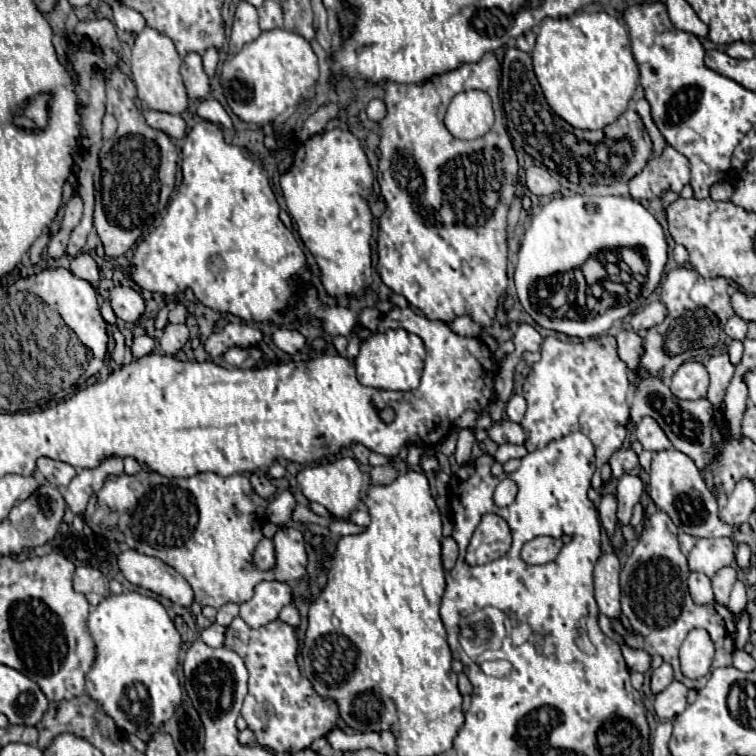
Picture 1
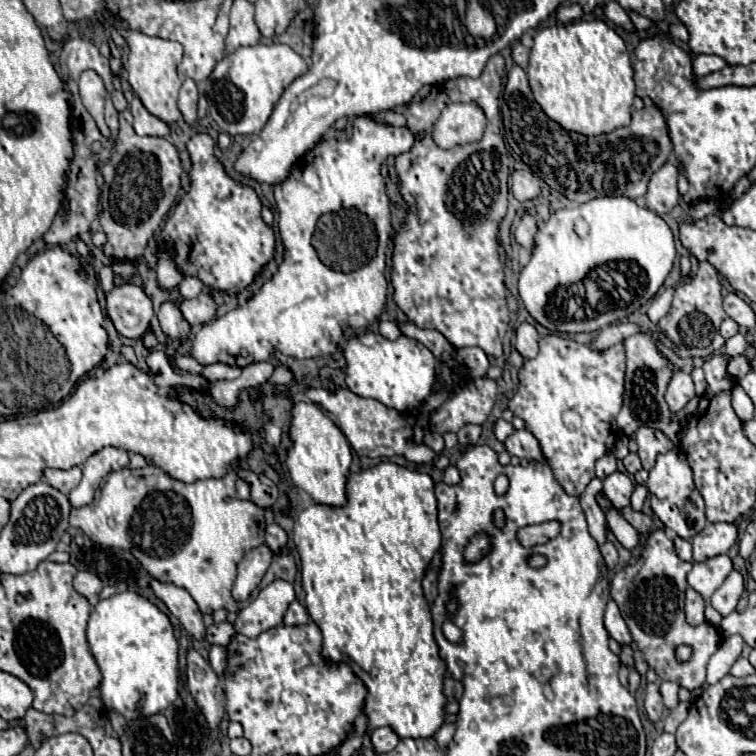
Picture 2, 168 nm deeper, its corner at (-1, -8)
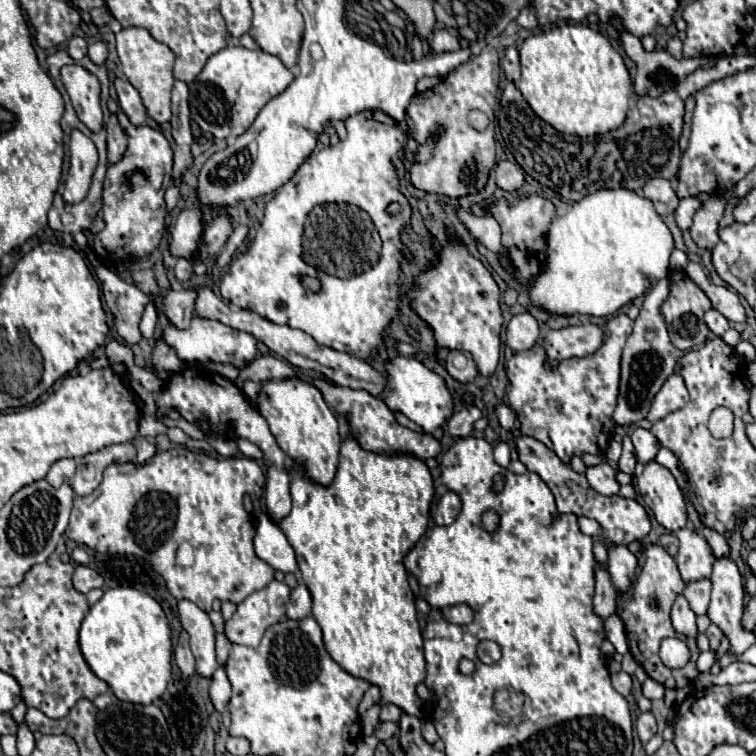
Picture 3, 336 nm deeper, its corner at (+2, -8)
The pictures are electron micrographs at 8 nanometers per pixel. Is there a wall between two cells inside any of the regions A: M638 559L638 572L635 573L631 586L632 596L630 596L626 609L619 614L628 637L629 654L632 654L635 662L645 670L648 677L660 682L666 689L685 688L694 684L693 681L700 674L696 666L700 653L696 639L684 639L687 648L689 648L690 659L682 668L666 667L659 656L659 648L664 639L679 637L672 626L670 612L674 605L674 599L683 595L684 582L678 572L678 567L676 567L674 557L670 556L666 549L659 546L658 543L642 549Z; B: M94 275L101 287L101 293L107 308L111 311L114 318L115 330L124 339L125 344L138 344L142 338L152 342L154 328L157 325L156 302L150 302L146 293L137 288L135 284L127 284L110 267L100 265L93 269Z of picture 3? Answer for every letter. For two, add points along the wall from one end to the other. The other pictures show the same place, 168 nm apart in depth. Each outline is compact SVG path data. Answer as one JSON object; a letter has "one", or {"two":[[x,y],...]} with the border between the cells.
{"A":"one","B":{"two":[[149,301],[143,308],[138,324],[139,331],[143,337]]}}

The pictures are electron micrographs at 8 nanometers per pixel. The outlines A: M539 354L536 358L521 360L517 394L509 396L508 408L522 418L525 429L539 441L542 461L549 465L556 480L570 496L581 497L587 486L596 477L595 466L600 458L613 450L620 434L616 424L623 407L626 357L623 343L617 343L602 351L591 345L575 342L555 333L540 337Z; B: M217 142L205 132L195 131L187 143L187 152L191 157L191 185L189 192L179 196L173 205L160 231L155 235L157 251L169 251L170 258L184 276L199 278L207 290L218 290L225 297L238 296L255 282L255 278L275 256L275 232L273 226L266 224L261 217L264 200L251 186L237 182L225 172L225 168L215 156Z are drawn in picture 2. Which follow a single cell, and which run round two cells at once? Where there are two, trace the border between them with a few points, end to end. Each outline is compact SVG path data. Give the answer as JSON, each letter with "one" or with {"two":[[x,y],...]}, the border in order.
{"A":"one","B":"one"}

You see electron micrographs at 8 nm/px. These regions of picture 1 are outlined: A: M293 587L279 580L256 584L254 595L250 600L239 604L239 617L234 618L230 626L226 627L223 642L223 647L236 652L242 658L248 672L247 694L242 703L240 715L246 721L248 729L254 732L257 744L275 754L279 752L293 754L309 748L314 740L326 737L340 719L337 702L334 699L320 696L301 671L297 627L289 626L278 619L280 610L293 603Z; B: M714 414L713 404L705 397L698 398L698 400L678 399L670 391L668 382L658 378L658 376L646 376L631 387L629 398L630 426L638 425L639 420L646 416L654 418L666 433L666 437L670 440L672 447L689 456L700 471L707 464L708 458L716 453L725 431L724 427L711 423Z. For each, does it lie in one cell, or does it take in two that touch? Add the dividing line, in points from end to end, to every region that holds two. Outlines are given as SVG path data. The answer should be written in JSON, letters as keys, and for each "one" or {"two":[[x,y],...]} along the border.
{"A":{"two":[[238,617],[241,617],[251,627],[255,628],[272,619],[277,619]]},"B":"one"}

